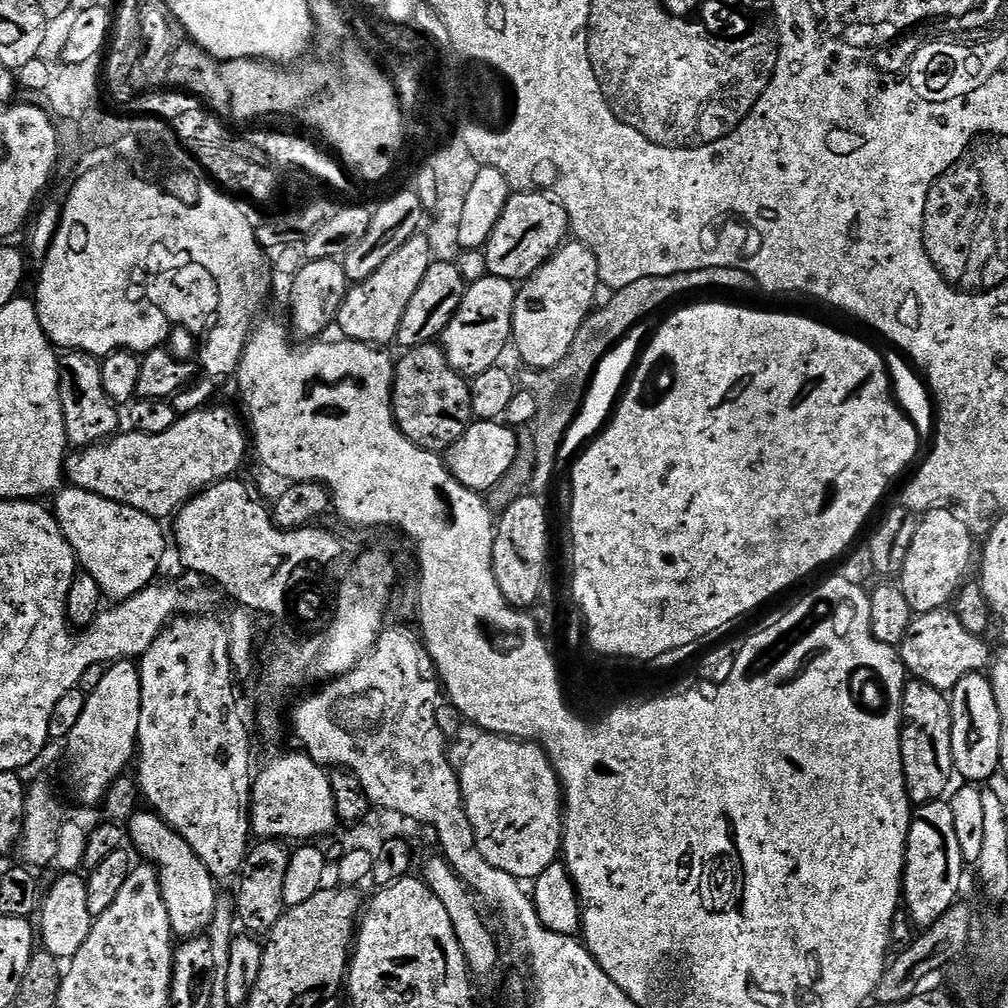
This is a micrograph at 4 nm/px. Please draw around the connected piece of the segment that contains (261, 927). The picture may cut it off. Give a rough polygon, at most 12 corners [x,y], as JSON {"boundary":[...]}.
{"boundary":[[289,845],[249,847],[234,892],[245,933],[267,937],[286,909]]}

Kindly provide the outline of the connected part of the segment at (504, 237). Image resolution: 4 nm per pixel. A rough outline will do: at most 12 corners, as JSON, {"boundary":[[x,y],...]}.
{"boundary":[[513,191],[483,247],[488,274],[526,281],[566,243],[546,192]]}

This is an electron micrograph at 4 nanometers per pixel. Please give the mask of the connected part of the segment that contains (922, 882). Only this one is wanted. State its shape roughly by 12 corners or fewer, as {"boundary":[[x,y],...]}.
{"boundary":[[951,803],[912,813],[903,903],[929,928],[957,903],[966,865]]}

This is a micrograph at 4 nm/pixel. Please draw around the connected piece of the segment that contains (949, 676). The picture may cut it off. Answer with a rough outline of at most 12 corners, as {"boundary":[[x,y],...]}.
{"boundary":[[955,611],[921,612],[898,646],[942,693],[993,659]]}

